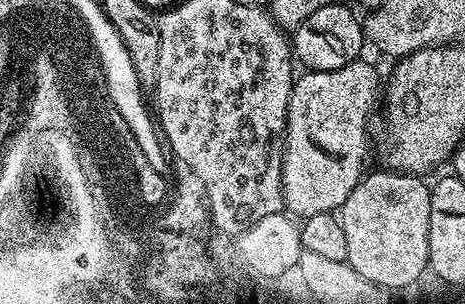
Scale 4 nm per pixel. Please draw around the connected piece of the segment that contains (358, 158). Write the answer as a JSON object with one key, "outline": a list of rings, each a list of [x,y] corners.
{"outline":[[[362,58],[356,59],[348,66],[340,66],[340,70],[306,70],[295,79],[288,102],[286,135],[282,145],[282,202],[285,211],[295,217],[305,218],[325,212],[337,213],[367,171],[370,115],[373,114],[374,107],[377,104],[379,107],[380,104],[380,80],[378,84],[377,70],[364,61]]]}

